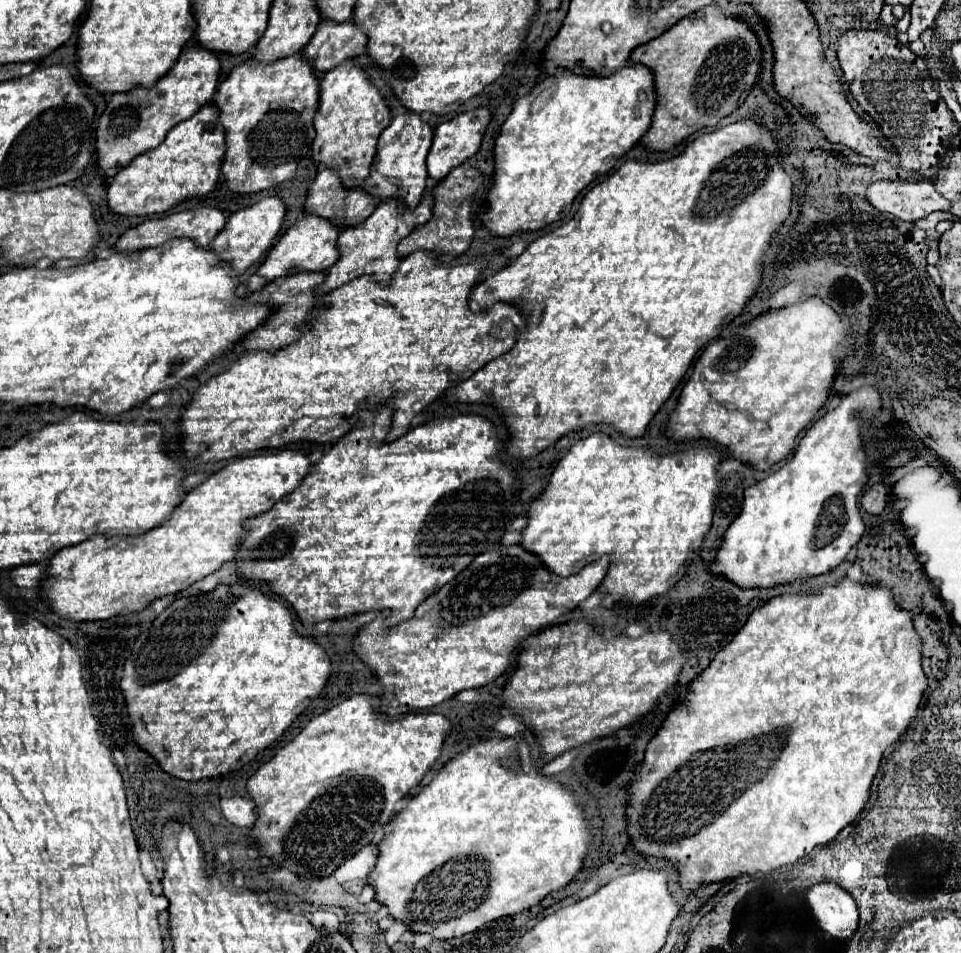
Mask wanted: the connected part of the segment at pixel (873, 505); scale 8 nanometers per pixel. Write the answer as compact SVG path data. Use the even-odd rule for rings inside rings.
M884 483L872 485L872 487L864 493L864 497L862 497L862 507L864 507L868 513L874 513L874 515L882 513L884 507L886 507L886 503L888 503L888 487L886 487Z

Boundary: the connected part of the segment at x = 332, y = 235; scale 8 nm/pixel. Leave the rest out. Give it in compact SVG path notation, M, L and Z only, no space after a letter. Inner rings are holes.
M308 213L302 221L292 225L280 241L274 245L274 249L268 253L264 263L258 269L258 275L266 277L268 281L284 277L288 273L300 273L300 271L326 271L338 261L338 235L340 235L340 223L336 219L324 219L316 217L314 213Z

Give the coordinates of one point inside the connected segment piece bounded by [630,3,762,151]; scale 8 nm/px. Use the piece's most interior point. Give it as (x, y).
(705, 66)

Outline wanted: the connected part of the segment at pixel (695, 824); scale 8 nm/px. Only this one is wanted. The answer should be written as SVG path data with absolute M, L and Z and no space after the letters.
M842 577L836 585L826 585L812 593L778 595L766 601L764 607L754 609L746 625L734 635L734 639L716 653L708 669L704 669L692 683L682 705L672 709L662 729L648 743L640 771L630 787L630 807L626 809L630 821L630 839L634 847L652 857L666 857L680 869L680 883L686 889L712 881L726 881L740 877L742 873L754 875L758 871L768 873L782 865L796 863L808 855L814 847L832 843L836 835L850 825L870 799L870 785L880 769L884 751L898 741L910 721L916 717L922 695L928 687L928 677L922 671L922 641L914 629L912 611L902 609L894 601L890 589L858 583L850 577Z

